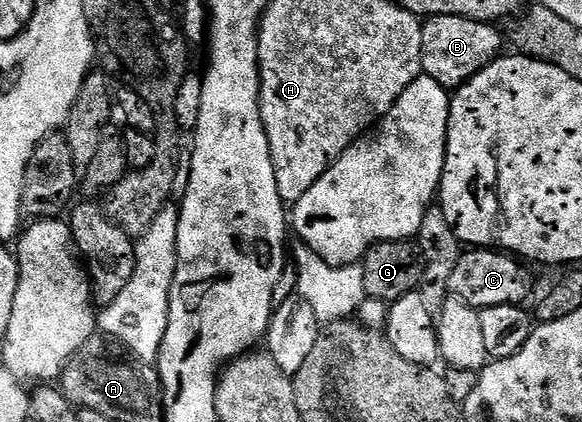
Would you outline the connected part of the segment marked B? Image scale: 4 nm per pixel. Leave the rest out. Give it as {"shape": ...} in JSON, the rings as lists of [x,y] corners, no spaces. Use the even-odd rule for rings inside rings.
{"shape":[[[430,16],[422,23],[423,50],[421,51],[421,71],[435,78],[439,86],[446,90],[456,90],[466,84],[479,70],[483,70],[492,60],[502,55],[502,33],[496,32],[493,24],[484,24],[462,16]]]}

